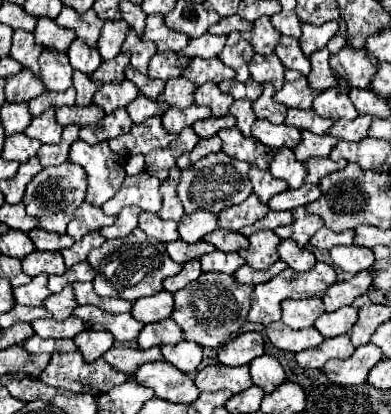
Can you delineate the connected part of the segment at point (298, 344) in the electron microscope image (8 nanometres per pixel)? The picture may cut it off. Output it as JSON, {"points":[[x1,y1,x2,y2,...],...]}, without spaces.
{"points":[[283,322,269,324,267,336,275,348,279,348,283,352,295,352,295,354,301,350,307,350,307,348,315,348,323,342,323,336,319,336,319,332,315,328,293,330,293,328,287,328]]}

